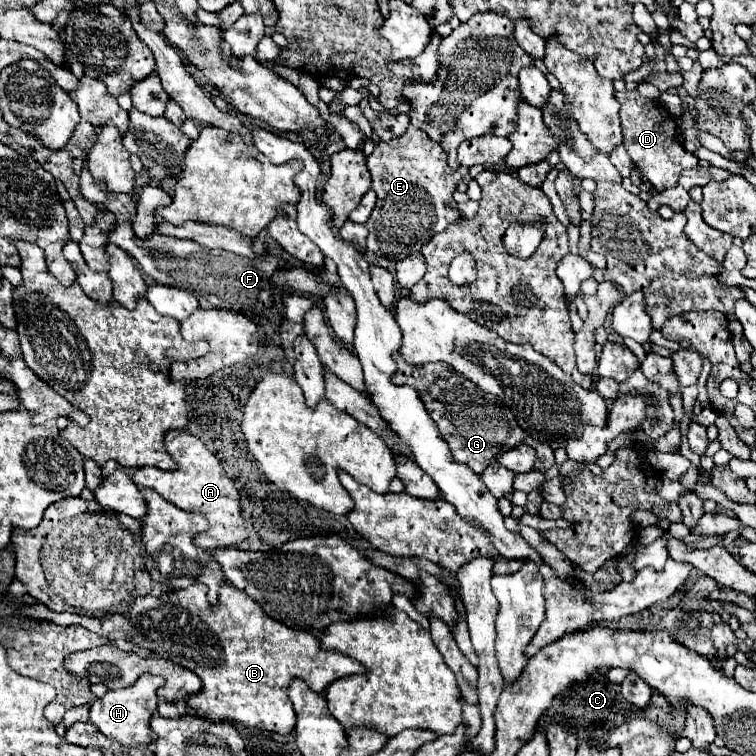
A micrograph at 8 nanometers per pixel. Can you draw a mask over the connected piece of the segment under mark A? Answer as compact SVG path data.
M169 431L165 439L165 447L169 455L177 463L177 471L157 471L151 467L141 467L135 471L133 481L137 485L149 487L157 491L165 501L173 503L175 507L191 513L201 513L209 519L211 527L207 533L201 533L201 537L195 537L195 543L201 549L225 549L235 547L247 539L247 527L245 519L241 515L241 503L239 503L239 489L233 485L233 481L223 473L219 459L203 445L201 439L193 437L187 431Z

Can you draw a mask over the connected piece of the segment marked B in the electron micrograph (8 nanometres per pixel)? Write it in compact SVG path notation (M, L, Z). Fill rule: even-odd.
M191 585L187 589L169 593L171 601L163 597L139 597L133 601L131 609L119 617L119 615L105 615L105 617L81 617L75 613L55 613L41 603L18 607L15 613L29 615L36 619L55 621L59 625L81 625L101 637L107 637L111 643L117 639L137 643L139 647L149 649L155 657L171 659L177 665L183 665L185 669L191 669L193 673L199 675L203 681L201 693L195 697L187 699L187 705L191 711L203 719L209 721L231 721L231 723L241 723L245 727L255 727L255 729L267 729L275 731L279 735L289 735L296 725L296 714L289 697L287 697L287 687L293 679L303 679L309 689L315 693L323 693L329 683L347 677L347 675L357 675L357 673L367 673L367 669L361 667L359 661L351 657L343 657L341 653L331 653L321 649L319 639L309 635L307 631L295 631L291 627L285 627L283 623L271 619L265 615L265 611L251 601L249 595L243 591L223 585L219 591L219 601L217 605L211 605L207 601L207 587L205 585Z

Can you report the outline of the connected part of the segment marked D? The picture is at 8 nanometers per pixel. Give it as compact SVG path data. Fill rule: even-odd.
M615 91L615 99L621 103L621 121L625 131L625 149L633 159L635 167L643 173L643 177L657 189L669 189L677 185L677 179L683 169L691 169L699 163L699 159L689 153L679 141L675 117L667 113L667 109L657 99L647 99L639 95L639 91Z

